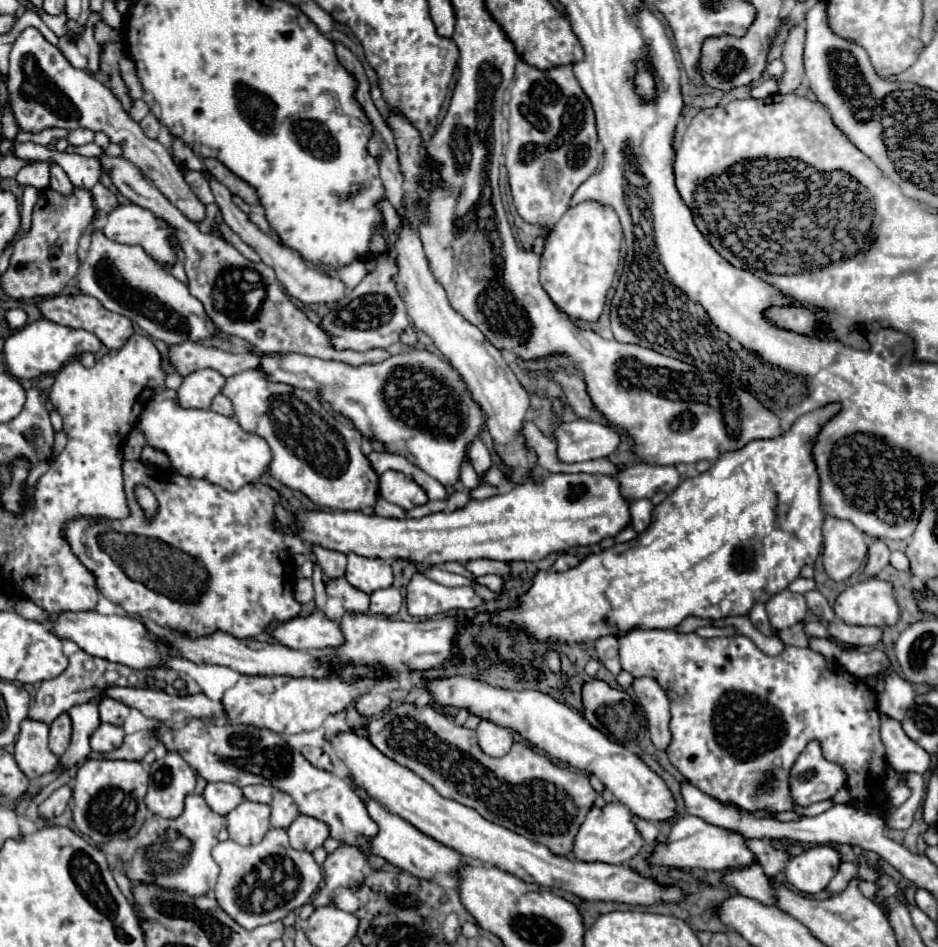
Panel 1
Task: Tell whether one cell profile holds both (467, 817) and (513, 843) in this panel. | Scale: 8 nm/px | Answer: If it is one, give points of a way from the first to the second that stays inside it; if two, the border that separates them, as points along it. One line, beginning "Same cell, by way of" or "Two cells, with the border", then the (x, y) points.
Same cell, by way of (490, 831)

